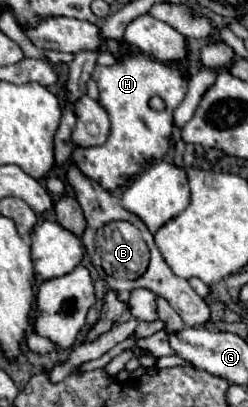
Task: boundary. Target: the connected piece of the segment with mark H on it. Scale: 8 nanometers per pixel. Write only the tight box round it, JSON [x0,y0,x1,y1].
[73,52,187,192]

